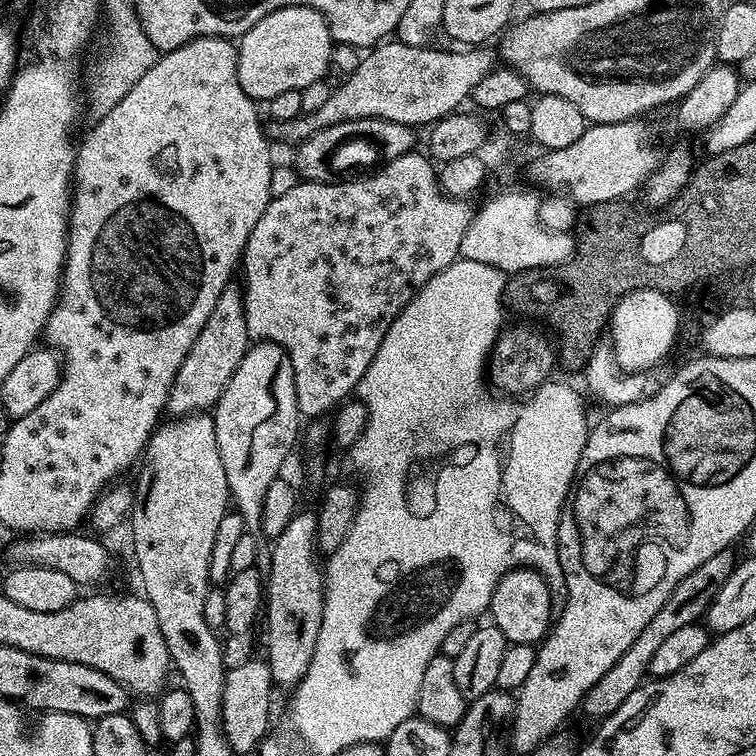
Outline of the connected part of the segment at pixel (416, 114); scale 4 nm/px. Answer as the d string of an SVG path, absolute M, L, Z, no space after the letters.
M395 38L387 42L381 42L367 53L368 56L348 76L345 84L336 84L330 94L330 99L316 112L302 114L296 120L285 124L276 124L274 130L280 136L288 140L299 142L305 140L310 134L322 130L326 126L334 126L338 122L350 122L358 118L386 118L390 122L402 122L413 126L431 126L443 116L453 115L456 108L463 100L467 101L472 92L490 74L494 67L494 52L488 46L472 46L467 50L456 50L460 52L443 52L437 46L410 46Z

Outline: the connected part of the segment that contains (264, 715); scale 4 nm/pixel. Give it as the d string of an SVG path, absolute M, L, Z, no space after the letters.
M267 659L244 660L227 669L224 674L224 693L222 710L224 711L224 733L233 753L255 753L261 740L269 735L268 719L272 716L272 688L274 681Z

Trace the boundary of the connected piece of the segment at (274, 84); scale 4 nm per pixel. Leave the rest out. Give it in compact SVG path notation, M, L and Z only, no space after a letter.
M286 6L266 14L262 22L254 22L250 30L239 37L238 82L252 100L266 102L286 90L301 92L310 82L318 82L329 74L334 41L326 18L318 10L306 6Z

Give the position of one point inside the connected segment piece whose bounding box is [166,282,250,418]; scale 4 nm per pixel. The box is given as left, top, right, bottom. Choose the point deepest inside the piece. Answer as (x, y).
(221, 344)

